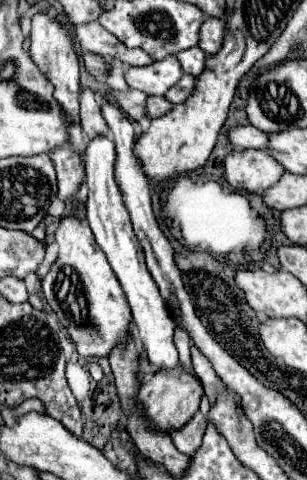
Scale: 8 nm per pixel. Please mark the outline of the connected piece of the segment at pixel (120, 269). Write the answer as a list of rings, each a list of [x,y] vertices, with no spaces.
[[[99,134],[89,140],[87,150],[85,150],[85,170],[87,170],[87,188],[89,188],[87,222],[95,234],[97,244],[105,252],[115,276],[121,282],[121,288],[131,306],[131,314],[139,328],[139,336],[143,340],[149,360],[157,368],[173,368],[179,364],[177,350],[173,344],[173,330],[177,324],[175,324],[175,320],[171,320],[171,312],[167,312],[167,304],[163,302],[159,288],[153,282],[153,278],[145,266],[143,248],[133,232],[131,216],[123,202],[123,192],[119,188],[119,182],[115,180],[115,162],[117,162],[115,156],[117,156],[115,142],[111,138]]]

